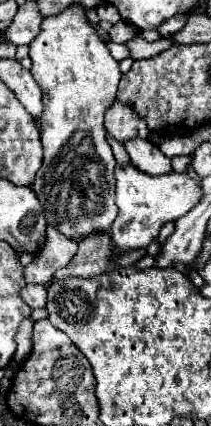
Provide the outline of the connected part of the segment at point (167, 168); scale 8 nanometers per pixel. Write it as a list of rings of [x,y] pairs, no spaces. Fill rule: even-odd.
[[[131,139],[125,143],[131,157],[131,165],[147,175],[167,175],[171,173],[171,159],[165,157],[153,143],[143,139]]]

